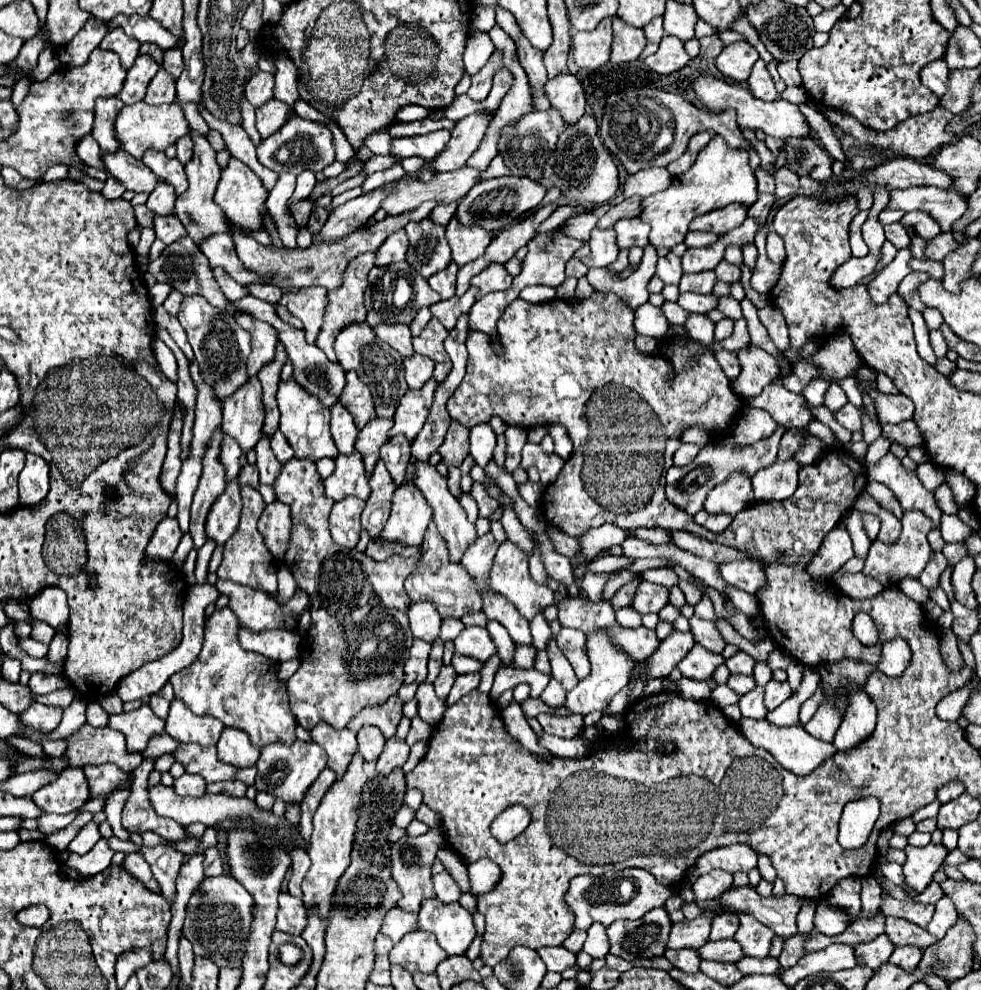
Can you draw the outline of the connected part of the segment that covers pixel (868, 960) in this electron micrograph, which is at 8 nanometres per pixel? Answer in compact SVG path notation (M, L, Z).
M883 933L877 939L873 939L871 943L861 943L859 947L855 947L855 955L859 957L857 965L865 965L865 967L871 967L873 971L877 971L879 965L889 961L893 949L895 949L895 945Z

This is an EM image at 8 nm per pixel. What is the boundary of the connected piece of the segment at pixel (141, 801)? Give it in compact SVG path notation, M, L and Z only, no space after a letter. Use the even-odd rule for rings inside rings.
M144 759L140 766L133 771L131 795L129 795L125 811L123 811L123 827L133 833L153 831L169 841L187 839L185 829L179 823L157 815L149 803L148 778L154 769L154 762L155 760L152 759Z

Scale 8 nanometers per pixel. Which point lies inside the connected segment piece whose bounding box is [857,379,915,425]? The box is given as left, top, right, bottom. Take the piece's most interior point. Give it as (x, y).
(893, 409)

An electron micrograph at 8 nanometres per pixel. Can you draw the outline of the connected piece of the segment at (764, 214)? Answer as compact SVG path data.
M759 195L755 205L749 209L749 217L755 217L759 227L765 227L773 203L775 203L775 195Z

